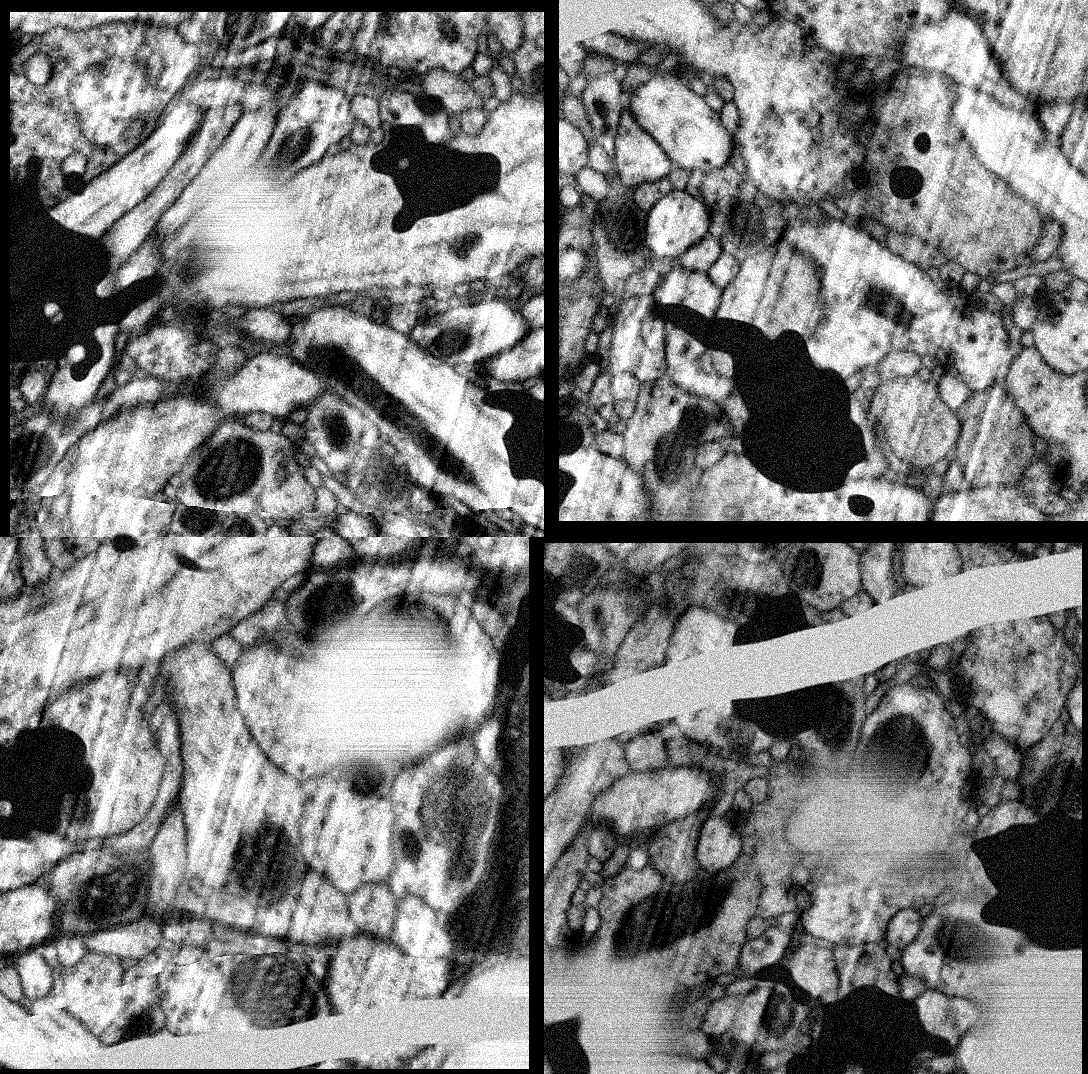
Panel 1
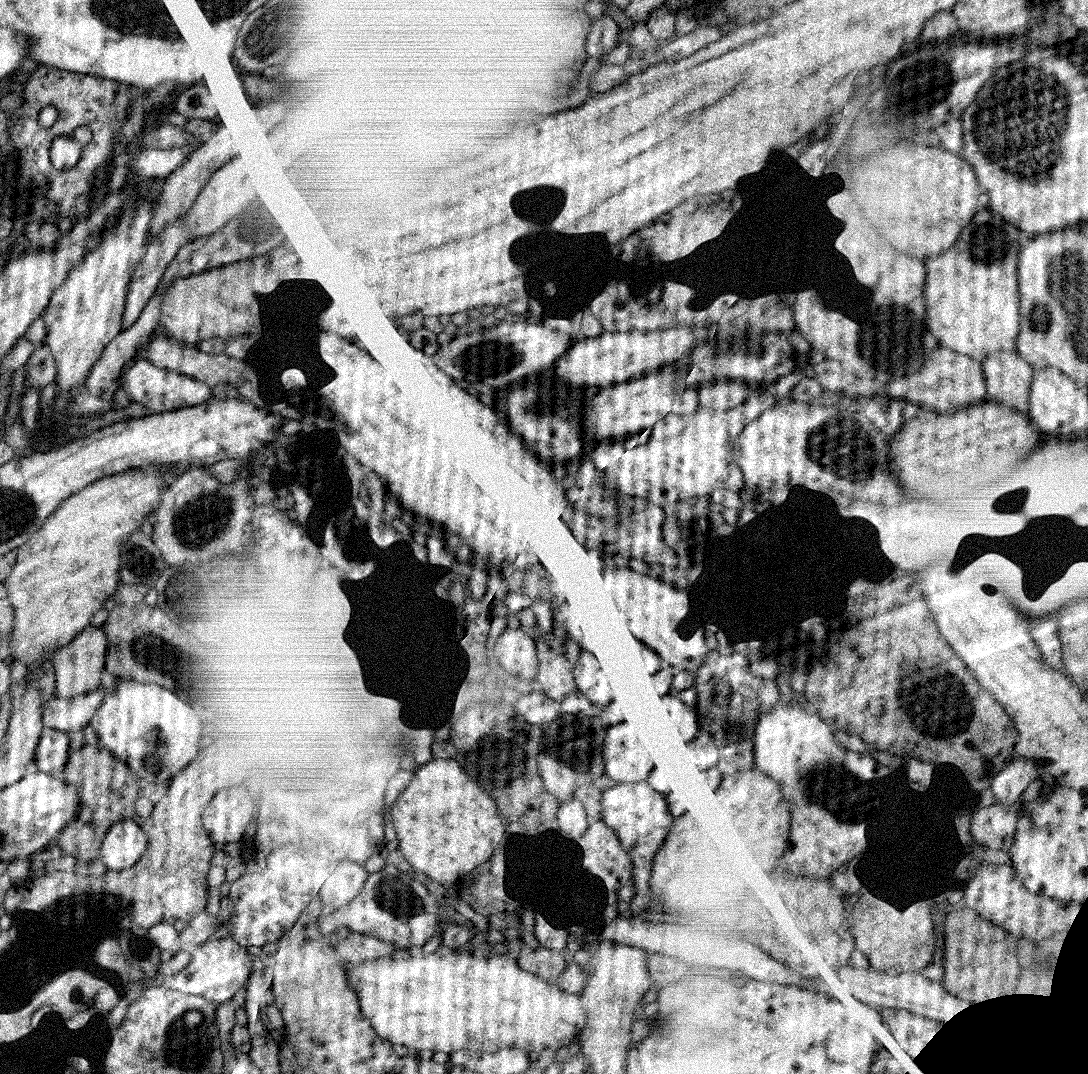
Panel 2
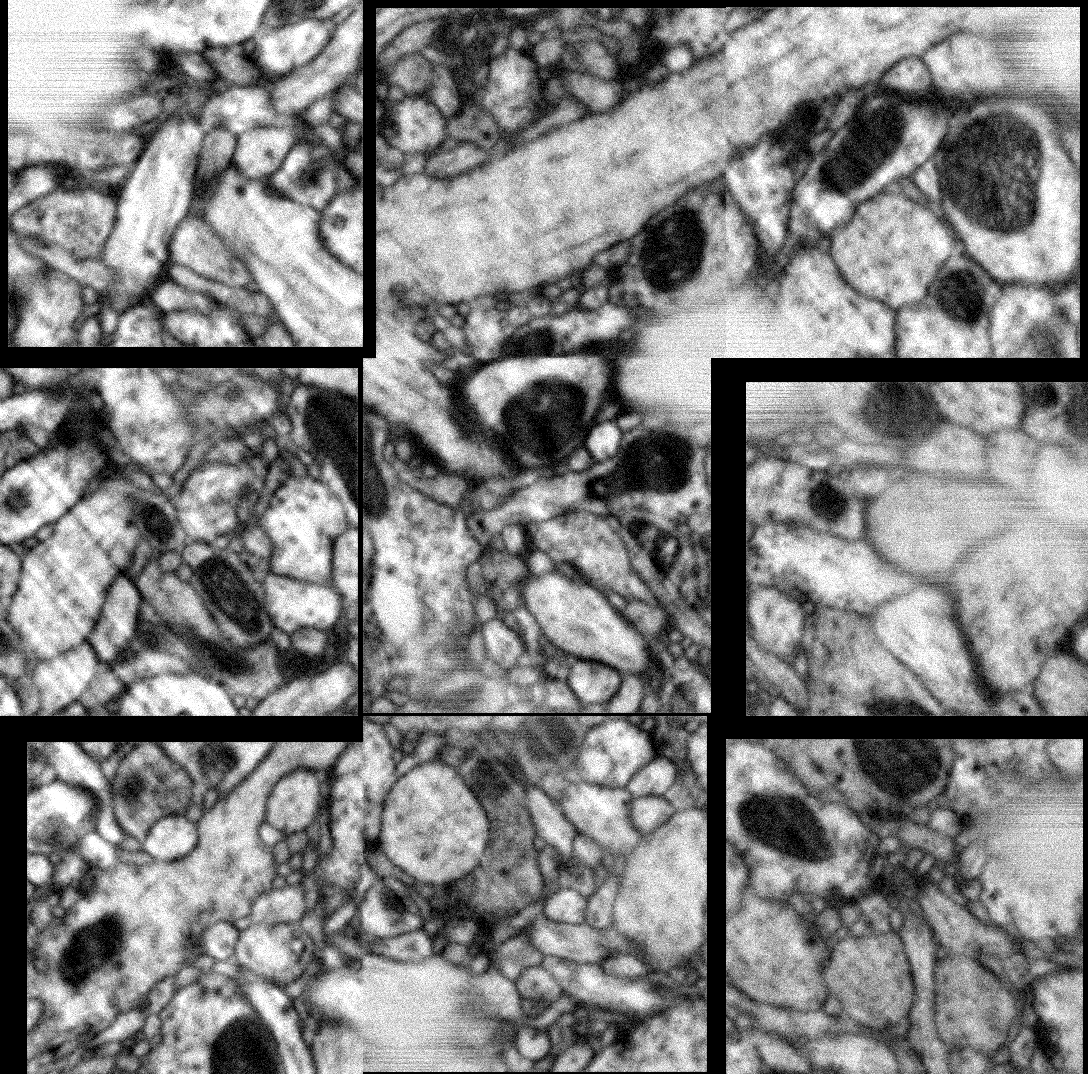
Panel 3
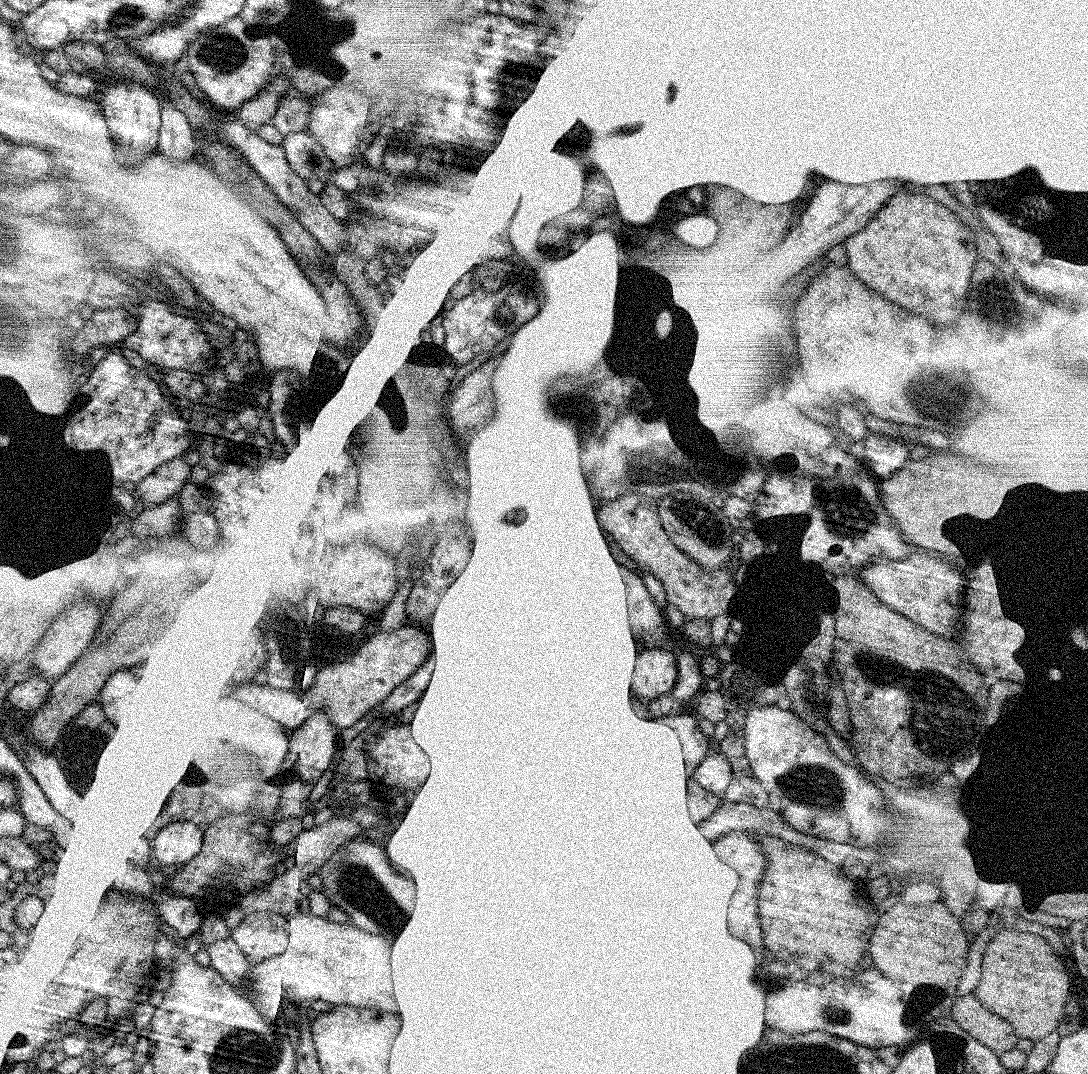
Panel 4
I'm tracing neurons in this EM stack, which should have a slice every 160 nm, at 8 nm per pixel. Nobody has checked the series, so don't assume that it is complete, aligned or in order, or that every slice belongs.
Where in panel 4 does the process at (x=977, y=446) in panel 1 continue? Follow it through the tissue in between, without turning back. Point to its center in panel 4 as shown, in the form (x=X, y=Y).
(x=1024, y=981)

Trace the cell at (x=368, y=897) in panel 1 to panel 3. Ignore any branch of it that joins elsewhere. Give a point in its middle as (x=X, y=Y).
(x=1011, y=454)

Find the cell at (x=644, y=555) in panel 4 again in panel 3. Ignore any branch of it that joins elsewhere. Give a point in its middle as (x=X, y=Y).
(x=592, y=544)

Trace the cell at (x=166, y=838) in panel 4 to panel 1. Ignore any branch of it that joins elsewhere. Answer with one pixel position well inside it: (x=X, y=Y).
(x=719, y=847)

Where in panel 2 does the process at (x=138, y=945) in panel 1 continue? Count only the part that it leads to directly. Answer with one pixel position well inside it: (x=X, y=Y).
(x=722, y=395)

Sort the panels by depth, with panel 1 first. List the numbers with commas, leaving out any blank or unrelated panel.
1, 2, 3, 4

